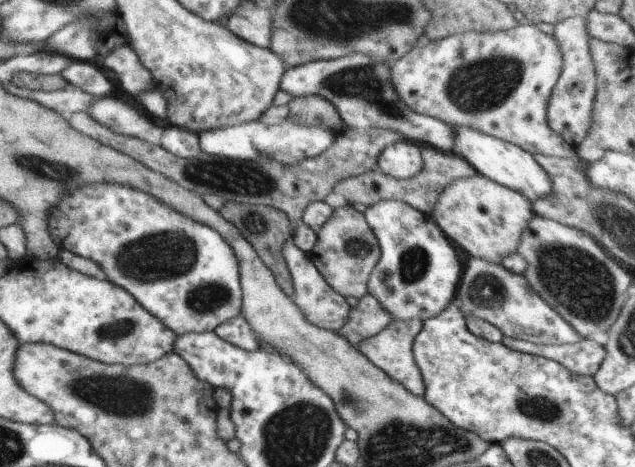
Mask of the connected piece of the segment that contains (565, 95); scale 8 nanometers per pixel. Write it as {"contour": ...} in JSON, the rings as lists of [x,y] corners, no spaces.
{"contour":[[[573,16],[553,24],[551,35],[556,35],[556,39],[560,39],[560,47],[564,47],[564,75],[560,75],[556,91],[551,91],[552,107],[548,107],[548,111],[552,111],[552,127],[560,131],[560,137],[568,145],[577,148],[590,125],[590,110],[594,95],[594,64],[588,47],[592,34],[585,17]]]}

